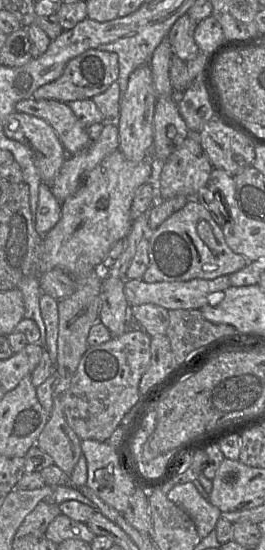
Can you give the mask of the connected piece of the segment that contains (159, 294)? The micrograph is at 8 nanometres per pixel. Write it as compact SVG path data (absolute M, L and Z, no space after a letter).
M228 275L214 279L194 278L186 281L145 282L142 279L125 280L124 294L130 306L155 304L173 309L200 309L209 302L209 296L224 291L230 285Z

